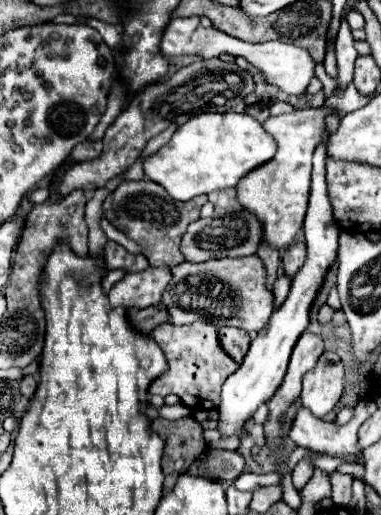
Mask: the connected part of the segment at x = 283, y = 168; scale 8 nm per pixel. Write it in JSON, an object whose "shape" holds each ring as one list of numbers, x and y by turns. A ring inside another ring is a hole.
{"shape":[[306,108,296,110,292,114,270,116,262,126,276,140,278,150,272,160,268,160,262,168,254,168,250,176,244,176,238,182,236,198,242,204,242,208,246,208,262,222,262,242,280,252,286,250,288,244,294,244,298,232,302,230,310,194,312,154,316,144,322,140,324,116,328,112,334,112,334,108]]}

